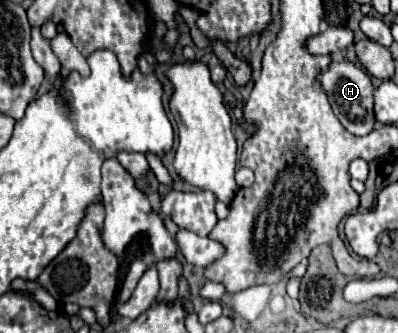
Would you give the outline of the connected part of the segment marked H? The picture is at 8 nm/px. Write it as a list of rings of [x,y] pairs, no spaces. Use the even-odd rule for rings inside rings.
[[[331,62],[327,72],[319,76],[323,90],[329,96],[333,112],[341,120],[341,124],[355,136],[365,136],[375,128],[375,114],[373,114],[373,86],[365,70],[357,68],[351,62]]]

